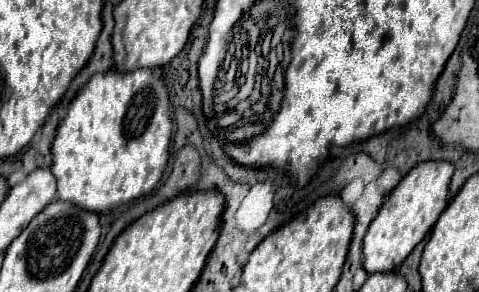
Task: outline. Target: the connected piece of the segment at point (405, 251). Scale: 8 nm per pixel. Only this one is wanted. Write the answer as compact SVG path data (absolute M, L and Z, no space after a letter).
M431 160L417 164L397 188L387 196L379 214L371 222L363 240L363 268L369 274L393 272L411 254L411 250L425 238L435 226L441 212L447 206L449 180L453 176L453 164L447 160Z

